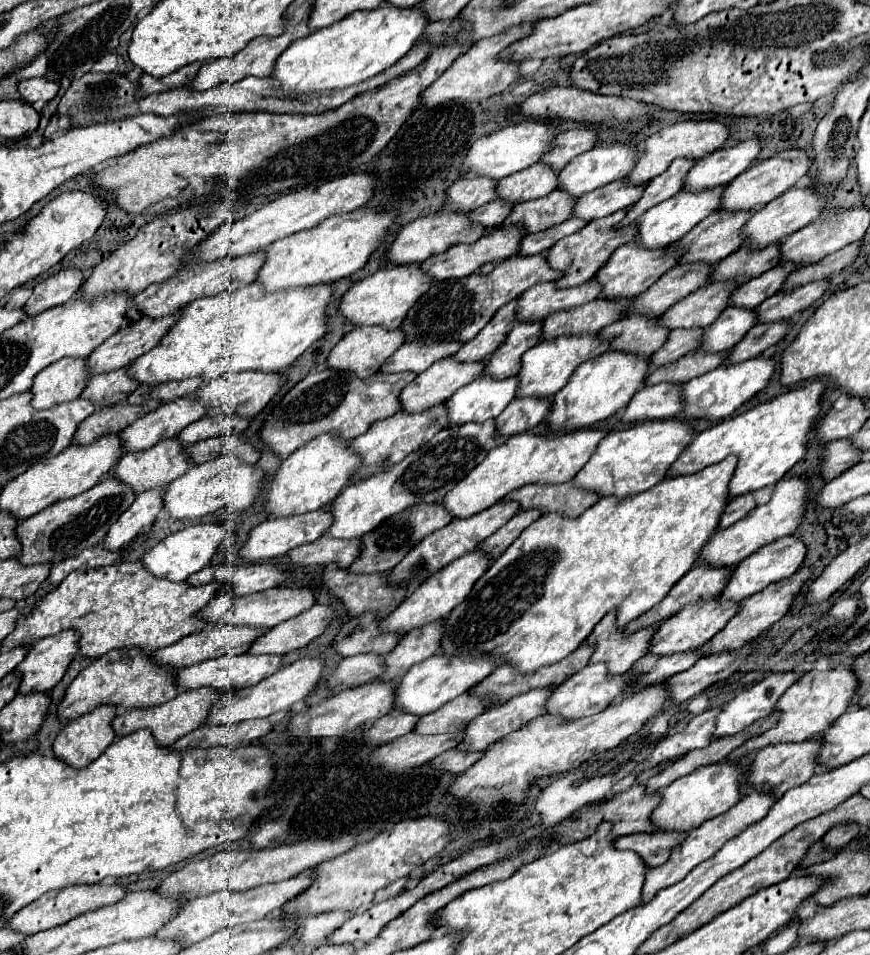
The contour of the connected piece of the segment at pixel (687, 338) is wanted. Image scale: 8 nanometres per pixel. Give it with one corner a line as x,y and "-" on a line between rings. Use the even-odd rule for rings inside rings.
671,330
667,342
649,356
649,364
653,368
661,368
665,364
675,362
677,358
685,356
687,352
691,352
695,348
695,344
699,344
703,330

